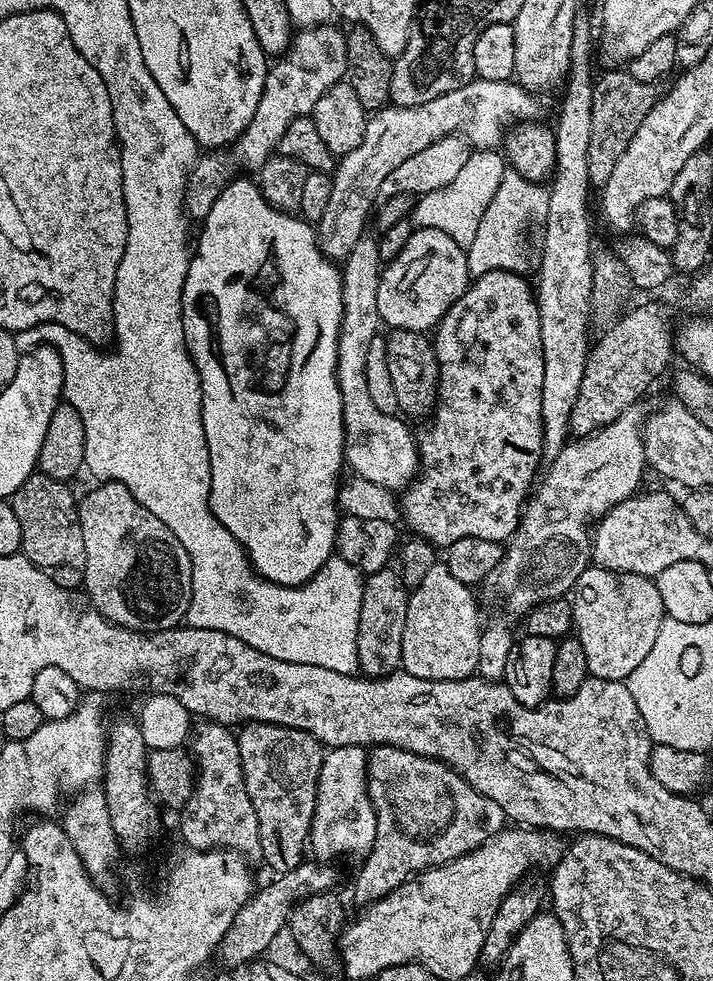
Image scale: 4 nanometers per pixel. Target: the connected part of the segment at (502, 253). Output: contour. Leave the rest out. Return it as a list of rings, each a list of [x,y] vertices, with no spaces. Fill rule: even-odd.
[[[511,170],[505,171],[502,182],[498,182],[494,199],[490,201],[490,206],[486,206],[486,214],[482,214],[482,222],[478,222],[474,242],[470,242],[466,250],[469,277],[490,274],[490,270],[520,272],[523,269],[524,231],[531,220],[539,221],[547,213],[548,194],[549,189],[543,183],[527,180]]]

